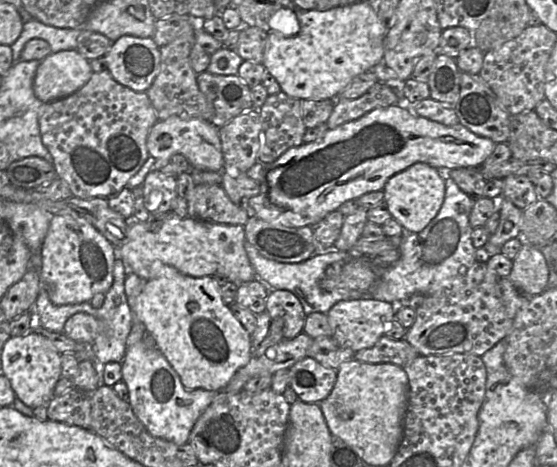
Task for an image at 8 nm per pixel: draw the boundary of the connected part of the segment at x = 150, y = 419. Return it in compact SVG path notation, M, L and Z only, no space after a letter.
M135 273L126 274L124 280L125 294L131 311L131 331L127 337L126 354L121 362L122 379L128 388L128 402L136 417L154 437L161 438L177 445L188 443L189 436L196 421L204 410L221 394L236 394L243 390L245 383L251 378L237 373L221 390L208 391L196 389L187 391L165 356L156 348L145 346L142 337L145 326L141 316L141 292L145 280Z

